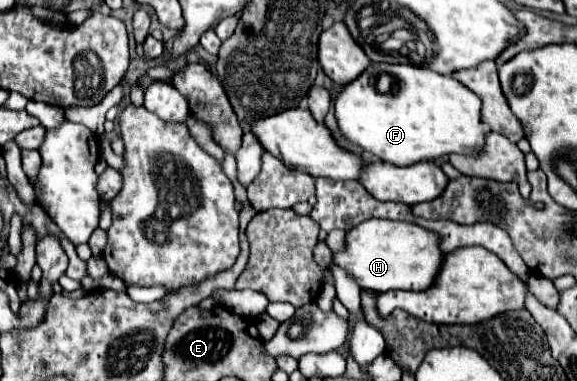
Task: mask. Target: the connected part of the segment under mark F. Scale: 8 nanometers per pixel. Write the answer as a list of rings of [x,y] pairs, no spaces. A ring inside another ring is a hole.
[[[371,64],[353,82],[337,90],[333,104],[343,138],[395,166],[437,160],[453,152],[477,154],[483,146],[485,126],[481,126],[481,100],[477,94],[455,78],[441,76],[423,66]],[[385,74],[393,78],[389,92],[379,90],[379,80]]]

